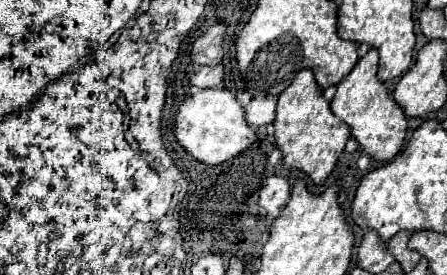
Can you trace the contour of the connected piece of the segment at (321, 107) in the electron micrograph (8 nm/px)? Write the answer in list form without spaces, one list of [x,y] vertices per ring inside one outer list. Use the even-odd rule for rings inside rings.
[[[311,69],[299,71],[293,83],[279,95],[273,127],[275,143],[283,151],[283,165],[305,171],[317,185],[323,185],[333,171],[347,139],[351,137],[351,127],[331,111],[331,103],[323,97],[323,89],[319,89]]]

